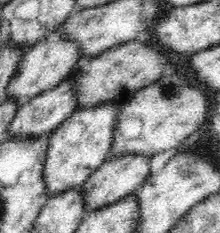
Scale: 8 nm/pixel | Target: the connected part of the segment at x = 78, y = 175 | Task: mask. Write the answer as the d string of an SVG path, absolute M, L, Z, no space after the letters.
M103 102L96 107L77 109L51 132L43 164L43 179L49 197L82 186L108 159L117 116L122 107L118 102Z

